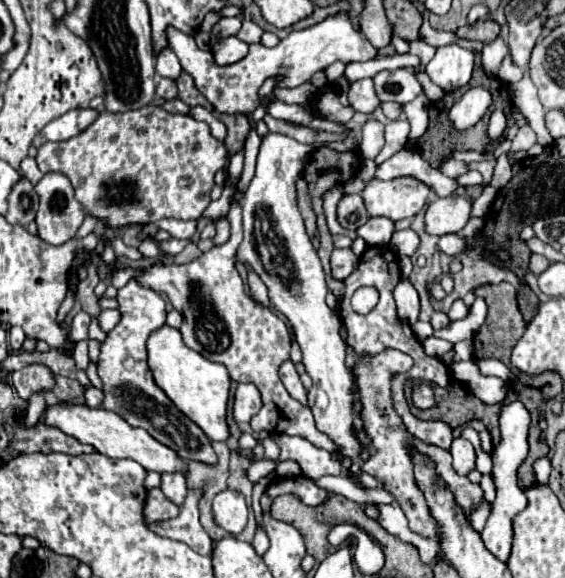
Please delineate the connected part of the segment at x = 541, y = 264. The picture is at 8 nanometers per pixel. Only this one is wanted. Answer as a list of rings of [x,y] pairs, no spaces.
[[[531,255],[531,263],[529,263],[531,273],[541,275],[541,273],[543,273],[547,267],[549,267],[549,259],[545,259],[543,255]]]

